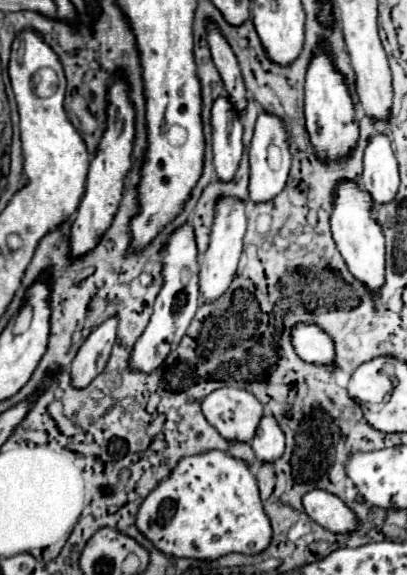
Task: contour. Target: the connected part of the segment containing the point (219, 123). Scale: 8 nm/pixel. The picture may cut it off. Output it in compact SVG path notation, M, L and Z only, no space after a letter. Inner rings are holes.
M221 95L211 107L211 127L213 127L213 161L217 177L221 181L231 181L243 155L243 125L241 113L233 109L229 97Z

